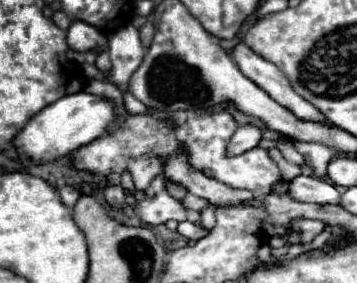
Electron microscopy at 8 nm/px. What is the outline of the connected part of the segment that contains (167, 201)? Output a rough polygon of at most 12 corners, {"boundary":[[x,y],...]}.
{"boundary":[[160,181],[132,209],[140,221],[186,221],[186,209]]}

